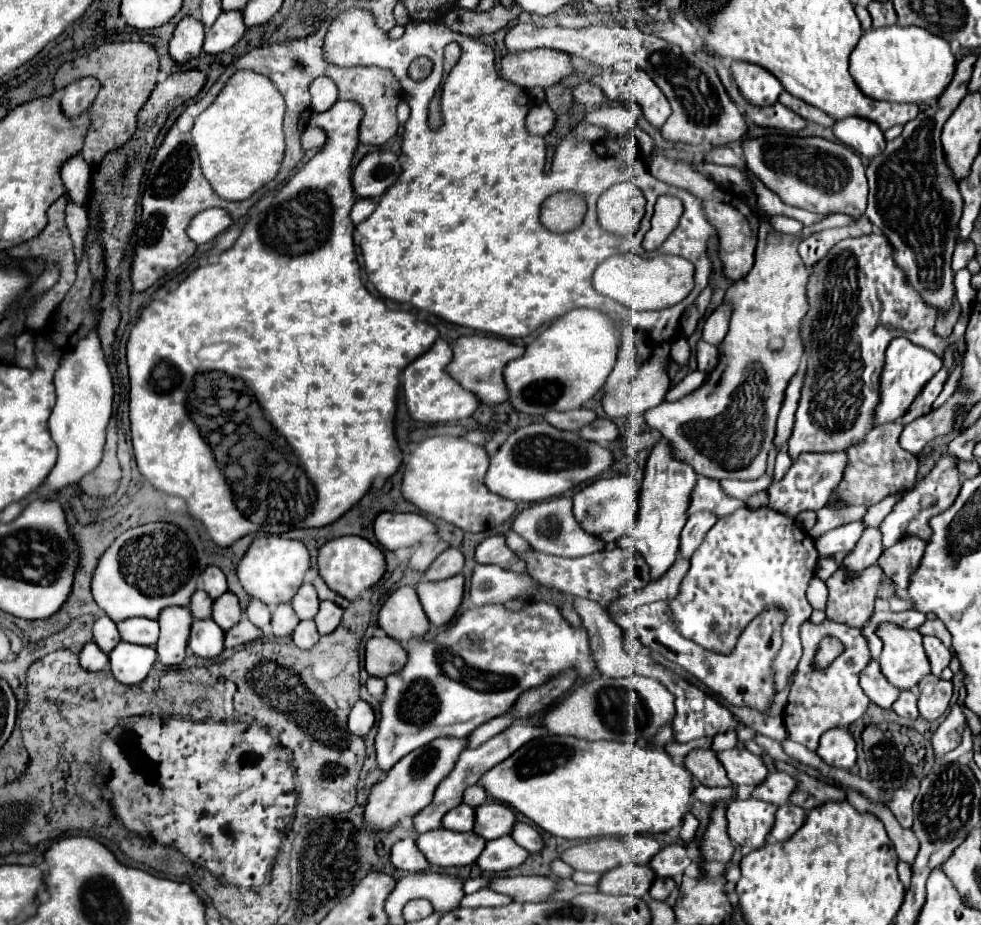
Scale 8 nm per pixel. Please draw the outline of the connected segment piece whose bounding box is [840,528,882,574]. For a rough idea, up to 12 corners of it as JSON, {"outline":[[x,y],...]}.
{"outline":[[878,528],[864,530],[840,562],[852,574],[876,564],[882,554]]}

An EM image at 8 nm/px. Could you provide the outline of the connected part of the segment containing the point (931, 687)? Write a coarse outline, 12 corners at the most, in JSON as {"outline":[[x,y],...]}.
{"outline":[[928,674],[918,684],[918,712],[938,720],[952,682]]}

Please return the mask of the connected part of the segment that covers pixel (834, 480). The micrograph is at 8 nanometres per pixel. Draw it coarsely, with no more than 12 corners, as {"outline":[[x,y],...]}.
{"outline":[[846,450],[800,454],[768,488],[792,518],[820,510],[846,468]]}

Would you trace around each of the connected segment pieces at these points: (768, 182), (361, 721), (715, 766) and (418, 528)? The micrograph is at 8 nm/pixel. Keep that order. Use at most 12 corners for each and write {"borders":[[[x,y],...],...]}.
{"borders":[[[794,134],[746,140],[748,170],[784,204],[864,214],[848,146]],[[364,700],[348,716],[350,732],[366,736],[374,726],[374,710]],[[694,748],[684,766],[704,786],[732,784],[712,748]],[[382,512],[374,534],[386,550],[420,544],[436,526],[420,514]]]}

